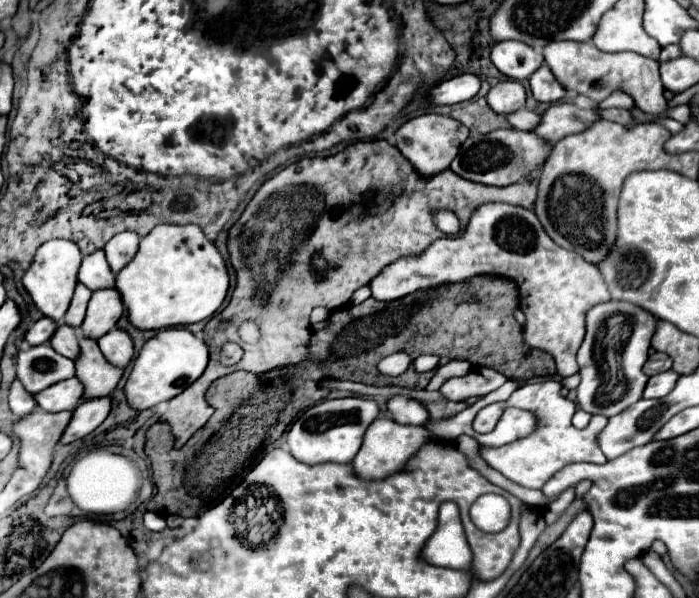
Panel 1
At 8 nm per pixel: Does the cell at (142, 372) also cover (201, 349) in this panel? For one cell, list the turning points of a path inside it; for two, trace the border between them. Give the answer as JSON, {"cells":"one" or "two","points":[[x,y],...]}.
{"cells":"one","points":[[170,362]]}

